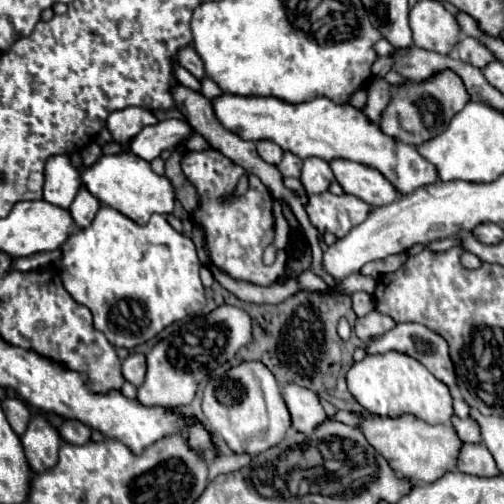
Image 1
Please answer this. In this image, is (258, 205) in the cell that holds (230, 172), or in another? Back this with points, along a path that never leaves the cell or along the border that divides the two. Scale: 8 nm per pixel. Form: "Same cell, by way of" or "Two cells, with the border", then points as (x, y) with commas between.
Same cell, by way of (234, 203)

